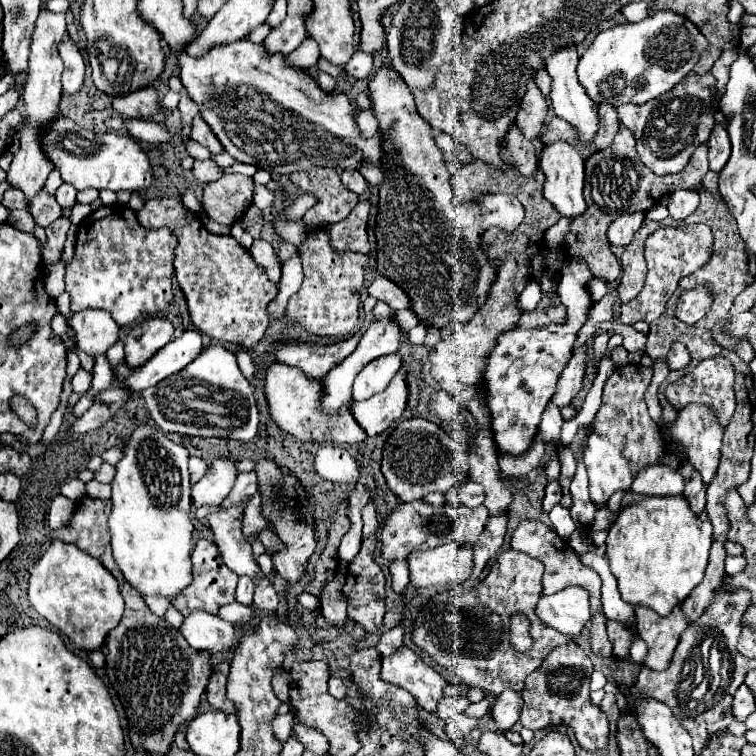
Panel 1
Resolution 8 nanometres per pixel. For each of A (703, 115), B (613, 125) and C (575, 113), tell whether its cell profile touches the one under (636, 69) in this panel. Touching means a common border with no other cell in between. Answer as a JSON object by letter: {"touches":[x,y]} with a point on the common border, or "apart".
{"A":{"touches":[653,98]},"B":{"touches":[607,103]},"C":{"touches":[582,84]}}

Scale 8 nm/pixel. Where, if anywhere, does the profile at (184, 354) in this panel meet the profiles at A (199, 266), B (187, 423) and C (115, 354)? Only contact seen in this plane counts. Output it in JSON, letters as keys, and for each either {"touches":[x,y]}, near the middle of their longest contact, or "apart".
{"A":{"touches":[201,333]},"B":{"touches":[176,372]},"C":{"touches":[118,365]}}

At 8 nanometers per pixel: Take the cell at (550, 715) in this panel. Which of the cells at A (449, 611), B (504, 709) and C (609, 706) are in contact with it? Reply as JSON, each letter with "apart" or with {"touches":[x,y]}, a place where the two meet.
{"A":{"touches":[544,658]},"B":{"touches":[522,706]},"C":{"touches":[606,718]}}

